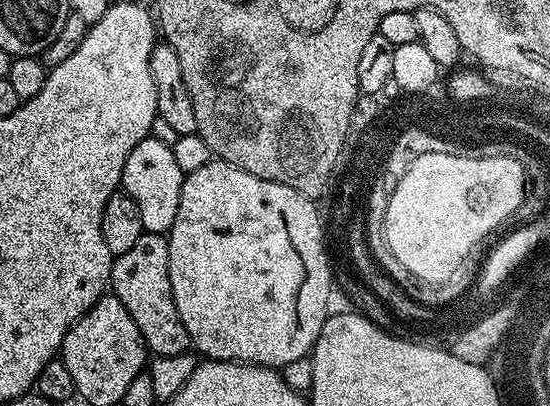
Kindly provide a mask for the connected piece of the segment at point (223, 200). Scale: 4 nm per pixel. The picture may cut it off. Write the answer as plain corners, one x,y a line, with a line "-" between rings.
223,161
202,165
202,169
184,177
182,197
178,201
178,217
174,217
174,225
166,233
170,249
170,289
174,293
178,317
182,317
182,325
186,325
188,342
204,359
231,359
234,363
255,363
258,367
285,369
291,363
298,362
303,355
305,358
315,347
322,325
329,316
326,301
334,281
332,271
328,268
330,256
320,247
320,230
311,203
309,196
290,189
290,185
254,177
232,163

